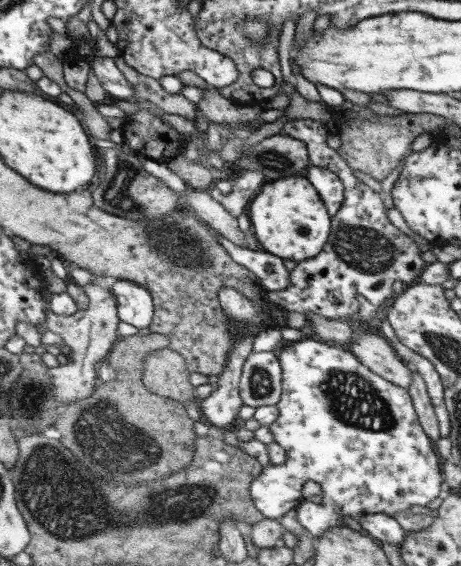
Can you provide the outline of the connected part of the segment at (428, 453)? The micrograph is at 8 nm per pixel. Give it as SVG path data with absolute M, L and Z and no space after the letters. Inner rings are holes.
M303 337L298 342L283 344L278 349L278 358L282 365L284 387L282 400L276 405L280 409L280 416L275 423L267 427L275 433L277 443L287 449L287 462L285 462L285 464L270 463L270 465L263 466L261 474L251 482L251 488L249 488L249 490L251 490L251 500L253 504L256 504L263 516L266 518L279 519L281 516L285 516L287 512L295 510L297 506L302 506L299 511L300 522L316 539L319 536L323 536L325 532L330 531L331 528L345 527L343 518L359 520L361 516L371 514L385 514L393 517L395 512L415 511L417 509L426 510L433 507L435 502L442 497L439 492L439 490L441 490L441 483L444 482L442 462L432 446L432 441L423 432L419 424L407 389L395 386L395 384L391 384L390 381L384 380L381 376L378 376L377 373L371 372L365 365L360 364L356 356L348 352L348 350L337 348L335 345L325 344L319 338L312 339ZM308 480L319 484L322 489L321 507L313 507L310 504L304 506L303 504L303 486L305 486L305 482Z

